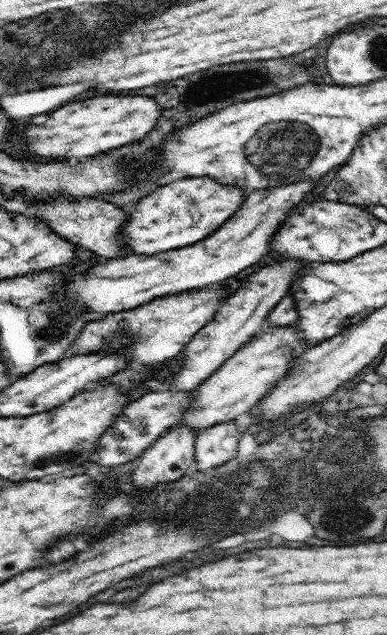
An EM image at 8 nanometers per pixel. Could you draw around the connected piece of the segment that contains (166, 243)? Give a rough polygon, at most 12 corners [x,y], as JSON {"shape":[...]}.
{"shape":[[208,176],[136,204],[122,244],[148,256],[214,234],[242,206]]}

